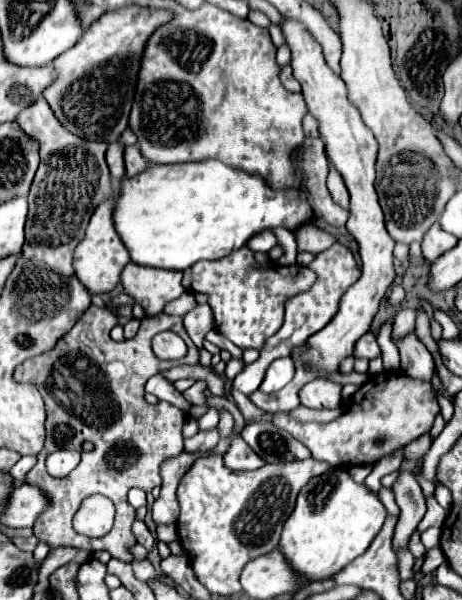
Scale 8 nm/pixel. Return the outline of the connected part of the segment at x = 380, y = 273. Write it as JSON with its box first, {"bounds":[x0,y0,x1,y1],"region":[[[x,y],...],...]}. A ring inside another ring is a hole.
{"bounds":[249,19,395,413],"region":[[[285,19],[281,23],[283,35],[287,39],[287,45],[291,49],[291,67],[293,67],[293,77],[301,83],[303,97],[307,101],[309,113],[319,121],[319,133],[321,139],[325,141],[325,153],[331,163],[343,177],[349,193],[351,193],[351,207],[349,207],[349,221],[347,221],[347,231],[353,235],[353,239],[359,245],[359,255],[363,261],[363,273],[353,283],[353,287],[341,297],[339,301],[339,311],[335,317],[311,339],[307,339],[307,349],[301,351],[299,355],[293,357],[295,361],[295,377],[293,381],[283,387],[277,393],[261,393],[255,391],[249,395],[249,399],[263,411],[267,413],[277,413],[277,411],[293,411],[297,409],[299,403],[299,391],[303,385],[315,379],[327,379],[331,373],[335,373],[345,357],[353,355],[353,347],[361,335],[365,335],[371,327],[371,321],[377,313],[381,297],[389,291],[393,279],[395,279],[395,269],[393,269],[393,247],[395,241],[387,235],[385,221],[383,221],[383,211],[377,203],[377,191],[375,191],[375,157],[377,157],[377,141],[363,123],[359,111],[349,103],[347,99],[347,89],[345,83],[339,75],[327,67],[327,61],[323,59],[321,45],[309,35],[309,31],[297,23]]]}

